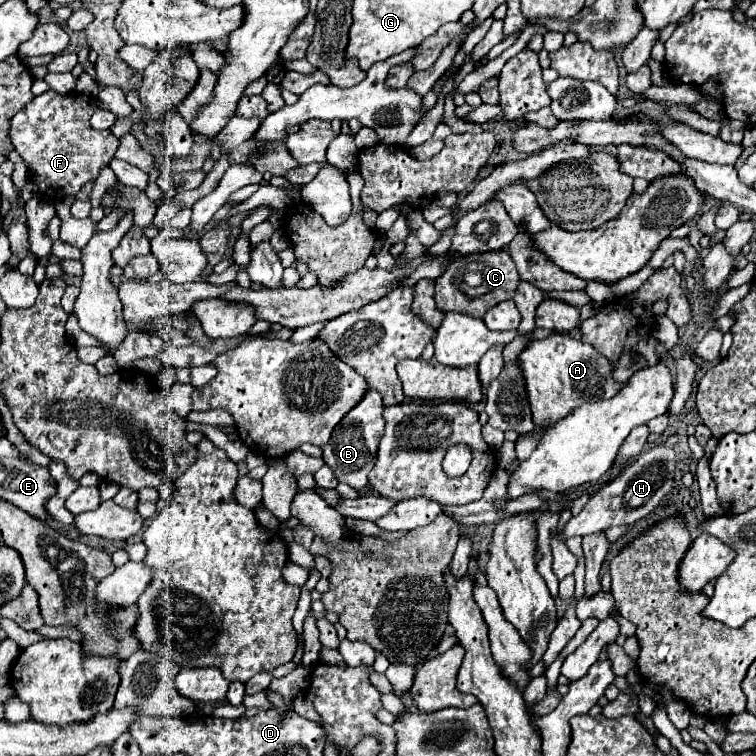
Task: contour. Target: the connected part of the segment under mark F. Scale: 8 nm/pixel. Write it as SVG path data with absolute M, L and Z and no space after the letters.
M48 90L12 116L8 136L16 152L24 158L40 196L48 200L76 196L86 182L96 182L100 170L114 158L120 140L110 130L94 130L90 126L90 116L96 108L98 104L92 96L78 92L60 96L58 92Z

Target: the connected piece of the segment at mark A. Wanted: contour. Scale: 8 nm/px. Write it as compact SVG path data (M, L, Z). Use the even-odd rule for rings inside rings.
M550 334L544 340L534 340L518 356L522 378L526 382L528 402L532 408L532 420L536 428L546 428L556 424L560 418L568 416L574 408L584 402L596 402L612 398L624 384L612 380L610 362L600 358L600 354L580 340L568 334Z

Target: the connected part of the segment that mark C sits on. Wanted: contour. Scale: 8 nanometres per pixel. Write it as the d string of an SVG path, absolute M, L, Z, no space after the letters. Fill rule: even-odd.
M498 250L498 252L484 252L484 254L468 254L450 262L444 274L436 278L436 296L434 296L436 306L444 314L458 312L458 314L482 318L486 310L490 310L498 302L514 298L518 280L520 276L508 252ZM470 276L474 276L474 282L470 282Z

